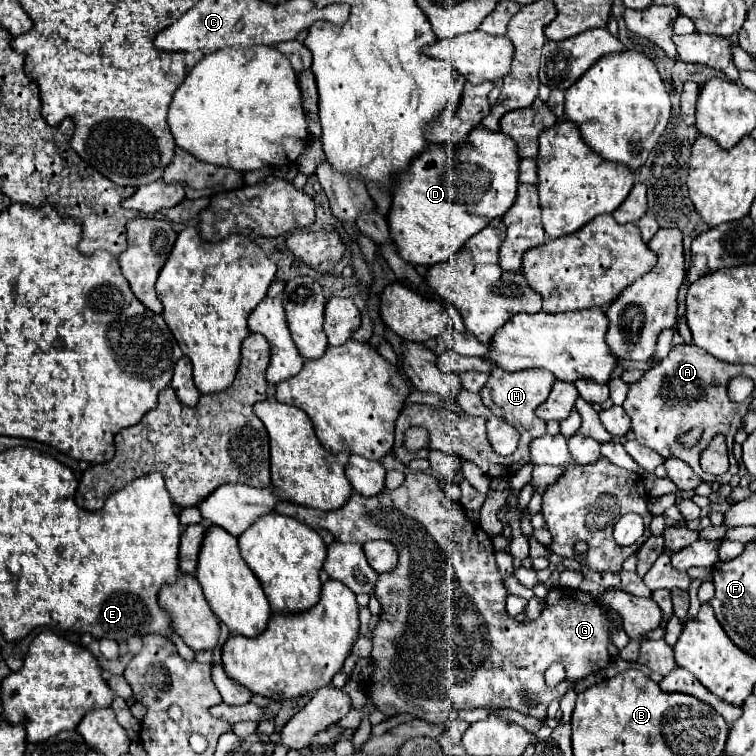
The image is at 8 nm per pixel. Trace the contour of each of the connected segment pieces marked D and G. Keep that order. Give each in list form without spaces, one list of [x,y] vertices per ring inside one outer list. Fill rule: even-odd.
[[[483,127],[473,129],[467,145],[431,145],[411,169],[407,169],[407,177],[399,181],[399,189],[393,193],[393,205],[387,217],[391,239],[397,245],[397,251],[407,263],[413,265],[435,265],[447,261],[453,253],[457,253],[477,231],[485,229],[493,219],[503,217],[507,209],[515,203],[517,187],[519,187],[519,155],[515,149],[515,141],[505,133],[491,133]]]
[[[411,471],[401,487],[393,491],[385,489],[377,497],[359,497],[353,493],[353,497],[335,511],[317,511],[297,503],[279,501],[275,513],[293,517],[313,529],[327,529],[337,541],[343,543],[385,539],[399,551],[397,567],[391,573],[379,575],[375,583],[375,597],[381,603],[381,621],[373,631],[371,659],[375,671],[367,687],[369,699],[389,717],[395,717],[395,713],[413,713],[429,723],[439,723],[451,709],[509,707],[543,719],[547,717],[547,705],[553,699],[561,701],[573,681],[597,673],[609,663],[607,645],[611,643],[611,623],[621,623],[619,613],[605,611],[591,595],[581,593],[581,589],[553,587],[549,589],[547,597],[555,597],[555,601],[547,601],[535,621],[521,623],[511,617],[505,609],[507,591],[495,565],[491,537],[485,537],[485,531],[467,519],[467,513],[459,503],[453,503],[451,513],[451,499],[429,473]],[[553,661],[565,665],[567,677],[561,681],[561,685],[551,689],[545,685],[543,673]],[[525,691],[537,695],[539,707],[527,709],[523,705],[521,693]]]

